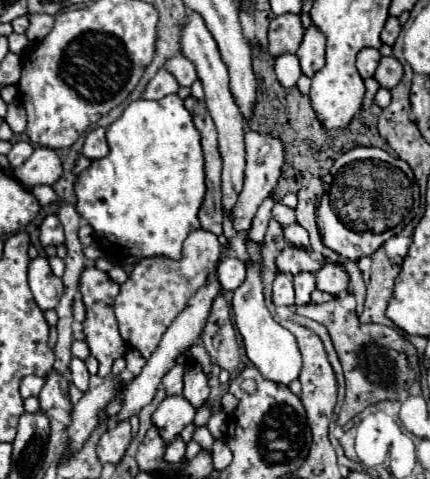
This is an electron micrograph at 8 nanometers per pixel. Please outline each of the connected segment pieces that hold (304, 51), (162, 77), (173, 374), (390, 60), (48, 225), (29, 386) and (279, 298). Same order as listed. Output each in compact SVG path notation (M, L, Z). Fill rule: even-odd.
M311 24L305 32L305 38L297 50L301 70L307 76L313 76L317 70L325 66L325 36L315 24Z
M161 68L147 84L145 92L143 92L143 98L149 98L149 100L159 100L167 94L175 94L179 90L179 84L175 80L175 76L171 76L171 72L167 72L165 68Z
M175 364L165 376L163 376L163 384L165 384L165 390L167 390L167 396L171 394L181 394L183 391L183 375L185 367Z
M387 56L381 58L377 72L375 72L375 80L383 86L383 88L395 88L399 84L399 80L403 78L403 66L395 56Z
M47 216L39 228L39 240L41 244L47 246L59 246L65 242L65 234L63 234L63 226L59 222L57 216Z
M25 376L25 378L21 380L21 396L23 396L23 398L39 396L43 384L45 384L45 378L39 378L39 376Z
M277 274L273 282L273 304L291 306L293 304L293 276Z

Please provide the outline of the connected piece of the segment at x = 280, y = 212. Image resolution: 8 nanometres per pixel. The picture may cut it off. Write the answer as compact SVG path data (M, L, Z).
M277 202L273 206L273 218L281 224L281 226L289 226L295 222L295 210L289 206L283 206L281 202Z

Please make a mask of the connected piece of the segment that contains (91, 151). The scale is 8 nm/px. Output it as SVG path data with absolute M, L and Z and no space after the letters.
M95 128L93 132L89 132L81 154L91 160L97 160L97 158L103 158L107 152L109 152L109 146L105 140L105 128Z

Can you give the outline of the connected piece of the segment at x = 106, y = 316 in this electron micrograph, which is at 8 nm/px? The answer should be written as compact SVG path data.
M87 266L83 272L81 272L81 278L79 278L79 292L81 292L81 298L83 298L83 304L87 308L87 316L83 320L83 334L85 334L85 342L91 350L91 354L99 360L99 376L107 376L111 372L111 364L125 356L125 340L119 336L119 330L117 330L117 320L115 320L115 314L113 314L113 302L119 294L119 284L113 282L109 278L107 272L99 270L97 266Z

